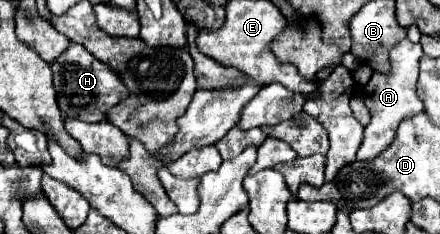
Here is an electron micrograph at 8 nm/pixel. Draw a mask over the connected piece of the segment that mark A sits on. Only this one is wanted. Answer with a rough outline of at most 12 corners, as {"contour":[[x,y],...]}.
{"contour":[[421,44],[391,50],[391,74],[365,86],[371,122],[357,160],[373,160],[397,126],[423,112]]}

